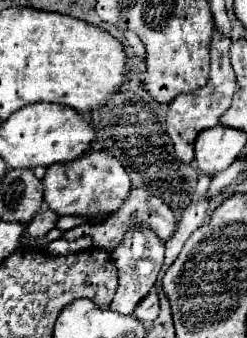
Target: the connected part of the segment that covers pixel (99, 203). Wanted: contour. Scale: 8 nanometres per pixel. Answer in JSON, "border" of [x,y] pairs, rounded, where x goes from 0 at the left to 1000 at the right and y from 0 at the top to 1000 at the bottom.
{"border":[[[417,444],[417,450],[360,450],[279,485],[198,491],[174,527],[174,550],[182,550],[182,598],[215,627],[393,645],[466,627],[498,604],[498,592],[522,580],[530,562],[530,527],[482,485],[482,473],[449,450]]]}

